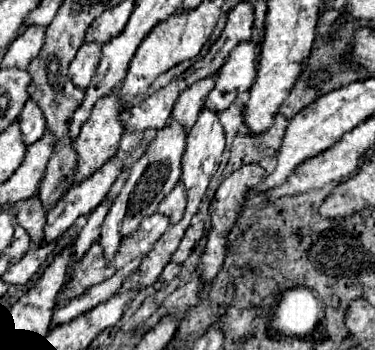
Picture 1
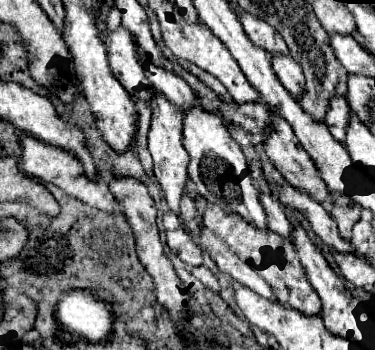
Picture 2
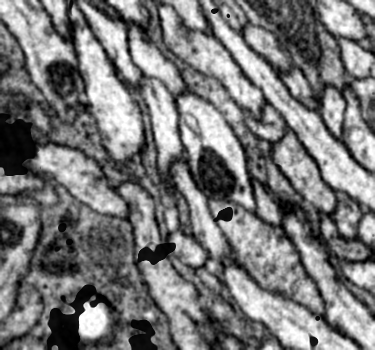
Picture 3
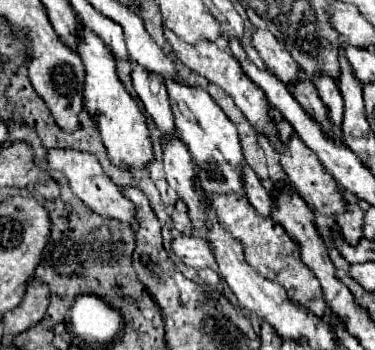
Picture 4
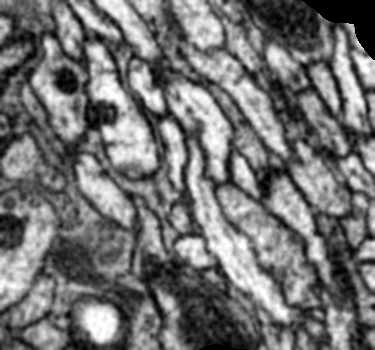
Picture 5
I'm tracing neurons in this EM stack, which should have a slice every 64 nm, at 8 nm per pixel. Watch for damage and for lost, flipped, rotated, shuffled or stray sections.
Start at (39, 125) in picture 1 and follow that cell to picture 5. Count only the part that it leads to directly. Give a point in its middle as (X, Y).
(323, 80)

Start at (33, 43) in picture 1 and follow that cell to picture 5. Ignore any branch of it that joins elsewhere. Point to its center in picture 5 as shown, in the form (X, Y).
(374, 72)

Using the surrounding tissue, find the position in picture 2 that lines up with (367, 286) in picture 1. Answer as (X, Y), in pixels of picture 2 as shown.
(10, 287)

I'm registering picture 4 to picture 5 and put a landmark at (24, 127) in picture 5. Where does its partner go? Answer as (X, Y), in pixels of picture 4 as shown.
(24, 127)

